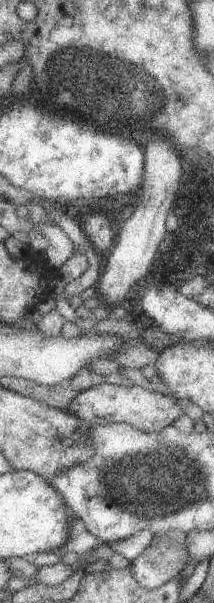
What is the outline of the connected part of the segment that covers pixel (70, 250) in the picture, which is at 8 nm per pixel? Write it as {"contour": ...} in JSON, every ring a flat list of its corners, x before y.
{"contour":[[42,222,39,228,41,229,41,235,46,238,49,244,44,251,47,257,47,264,52,270,57,272,58,268,60,268,70,256,76,254,74,244,56,224]]}

